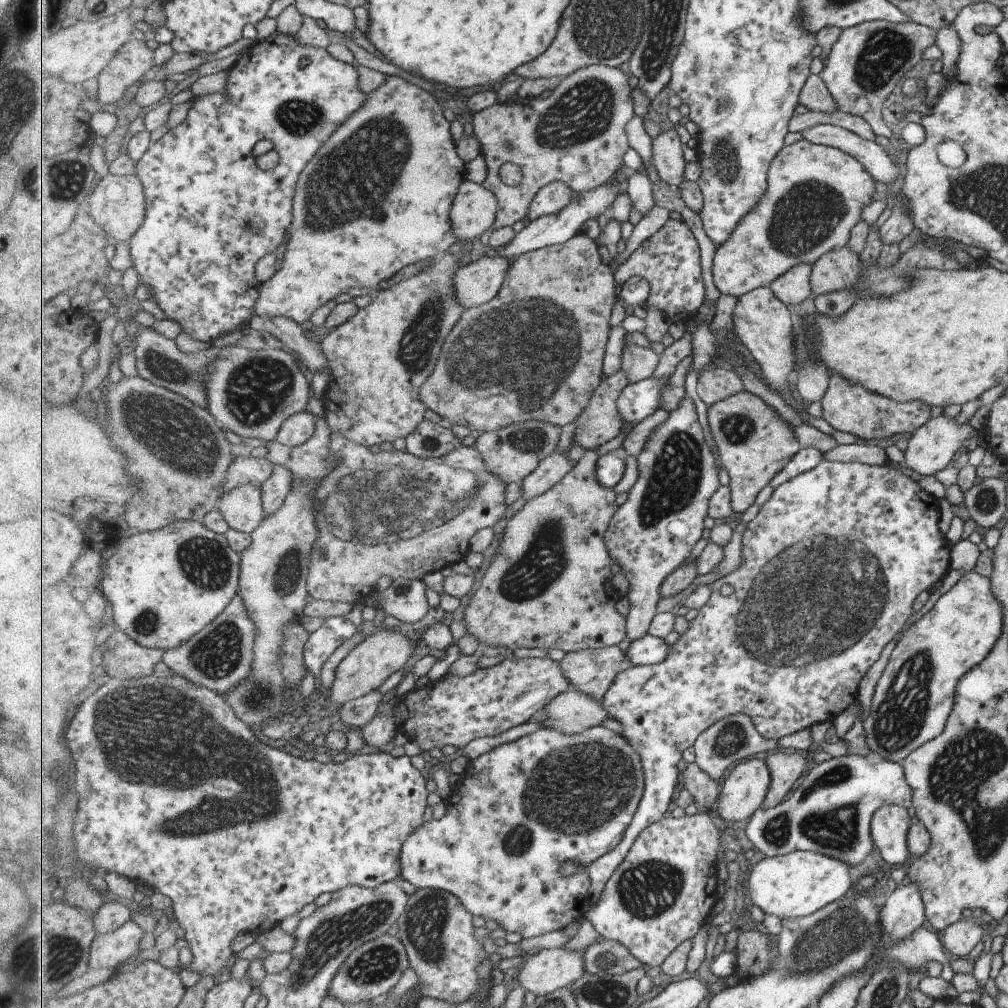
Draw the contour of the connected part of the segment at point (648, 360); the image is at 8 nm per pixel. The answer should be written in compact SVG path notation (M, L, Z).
M626 344L622 361L622 370L632 384L651 379L660 366L660 355L649 347Z

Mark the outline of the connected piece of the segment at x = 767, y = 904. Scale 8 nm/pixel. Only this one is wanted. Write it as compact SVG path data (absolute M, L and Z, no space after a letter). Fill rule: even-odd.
M796 851L784 857L759 857L753 862L750 896L770 916L780 920L800 918L842 899L852 886L850 865L824 853Z

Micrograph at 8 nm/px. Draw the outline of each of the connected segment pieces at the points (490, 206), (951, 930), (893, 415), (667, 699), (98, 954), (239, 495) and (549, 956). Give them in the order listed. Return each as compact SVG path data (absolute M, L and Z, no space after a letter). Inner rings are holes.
M466 180L451 210L458 246L493 228L499 214L499 200L495 194L483 184Z
M959 920L948 925L942 934L942 944L952 956L963 958L982 940L982 920Z
M830 373L829 387L821 400L822 418L835 430L855 434L864 440L882 440L897 434L912 434L930 420L930 408L920 401L899 403L866 390Z
M823 460L811 471L803 472L790 483L783 484L774 490L771 499L764 503L756 518L750 522L746 529L743 542L745 561L740 570L734 574L722 577L715 582L712 587L713 593L707 604L700 609L699 615L691 622L691 627L686 634L680 636L678 642L671 646L670 652L664 662L655 665L638 665L622 671L614 680L608 694L604 697L603 705L609 714L613 716L622 726L624 735L632 746L641 754L645 777L647 778L646 792L643 802L639 806L639 812L635 816L627 832L624 842L611 853L604 855L602 859L596 860L592 864L580 864L575 860L566 860L560 866L560 874L564 877L571 877L575 874L586 873L592 877L592 899L597 903L604 894L608 882L620 865L626 860L632 850L634 843L649 826L662 820L670 804L674 802L676 788L680 784L682 770L678 768L684 760L686 748L692 748L698 742L699 736L706 732L708 728L714 726L720 719L726 718L736 713L744 713L751 716L758 727L758 730L767 738L779 741L784 737L796 734L797 732L809 729L814 724L832 721L848 708L852 702L857 700L858 683L874 662L880 658L880 652L898 632L906 620L914 613L912 602L916 596L924 590L930 588L944 577L949 568L950 547L953 541L944 539L939 531L940 520L940 500L929 496L914 482L914 475L905 475L898 472L893 464L868 465L864 463Z
M134 920L127 921L120 930L97 935L90 946L88 967L92 969L116 968L140 948L143 928Z
M244 483L222 496L218 506L231 528L253 534L265 520L262 483Z
M566 948L542 949L541 952L529 957L515 973L518 976L520 986L523 986L529 998L550 995L558 989L573 986L586 973L587 965L585 953L569 951Z

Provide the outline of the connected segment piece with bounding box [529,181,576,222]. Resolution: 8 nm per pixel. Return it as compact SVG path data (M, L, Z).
M562 181L549 184L531 204L529 218L536 222L548 215L559 215L573 201L574 192L576 191L571 186Z

